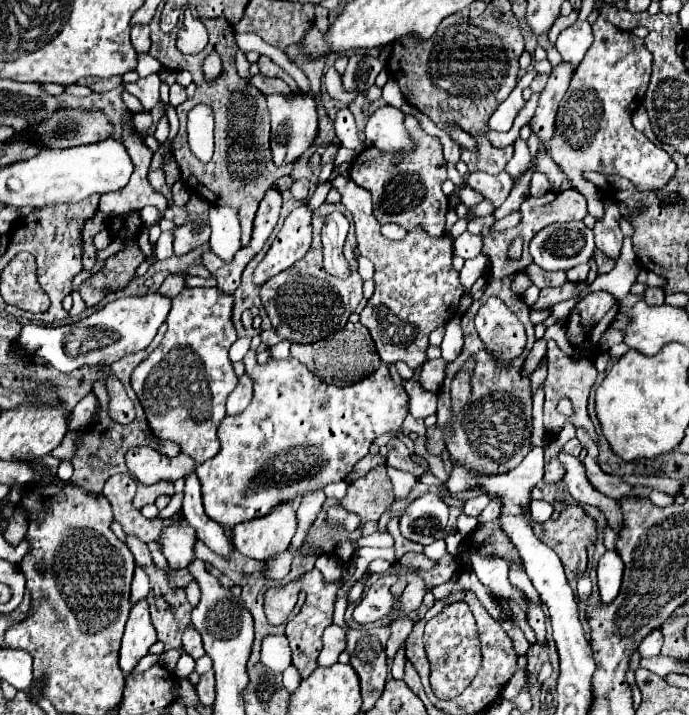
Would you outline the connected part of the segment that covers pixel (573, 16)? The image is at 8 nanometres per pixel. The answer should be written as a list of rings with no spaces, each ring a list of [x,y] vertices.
[[[573,10],[568,16],[558,16],[558,20],[554,22],[554,26],[550,28],[550,34],[548,34],[548,38],[550,38],[550,42],[552,42],[552,44],[556,42],[556,36],[558,36],[564,28],[568,28],[570,24],[574,24],[574,22],[578,20],[578,15],[579,11]]]

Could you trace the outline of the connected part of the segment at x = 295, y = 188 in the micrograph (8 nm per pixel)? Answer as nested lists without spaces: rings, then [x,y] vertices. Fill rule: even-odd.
[[[300,178],[300,180],[296,180],[296,182],[292,184],[290,192],[292,192],[292,196],[294,196],[296,200],[304,202],[304,200],[308,198],[308,188],[310,188],[310,182],[308,182],[306,178]]]

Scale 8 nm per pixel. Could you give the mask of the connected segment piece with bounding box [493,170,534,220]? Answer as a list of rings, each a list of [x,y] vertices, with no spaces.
[[[529,170],[518,181],[518,184],[511,190],[510,195],[506,201],[494,211],[496,220],[504,218],[507,214],[515,210],[519,210],[522,202],[530,195],[529,187],[530,181],[534,171]]]

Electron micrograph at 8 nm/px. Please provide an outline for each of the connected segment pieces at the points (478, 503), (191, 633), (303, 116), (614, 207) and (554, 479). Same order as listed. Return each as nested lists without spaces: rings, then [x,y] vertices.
[[[484,494],[482,496],[476,496],[476,498],[470,498],[464,504],[464,512],[470,514],[470,516],[480,516],[480,512],[488,506],[488,502],[490,502],[490,498],[484,498]]]
[[[188,628],[184,630],[184,636],[182,636],[182,644],[184,644],[184,650],[194,658],[202,658],[206,652],[202,648],[202,638],[200,638],[200,632],[194,630],[194,628]]]
[[[270,94],[266,96],[268,100],[268,110],[272,118],[272,136],[270,136],[270,146],[272,146],[272,156],[274,164],[282,166],[288,162],[298,160],[314,142],[316,130],[318,130],[318,114],[316,114],[316,104],[308,94]]]
[[[604,200],[604,216],[596,220],[594,224],[594,236],[596,236],[596,248],[600,248],[606,256],[618,258],[622,248],[622,232],[618,220],[622,218],[620,206],[614,200]]]
[[[552,460],[550,464],[546,464],[544,468],[544,482],[550,482],[550,484],[558,484],[564,476],[564,468],[558,460]]]

